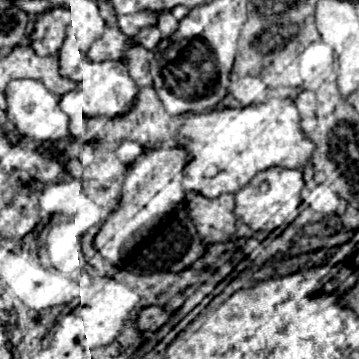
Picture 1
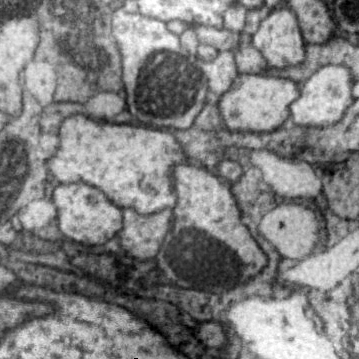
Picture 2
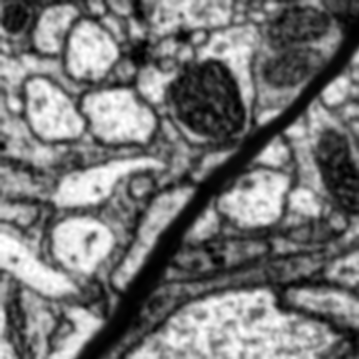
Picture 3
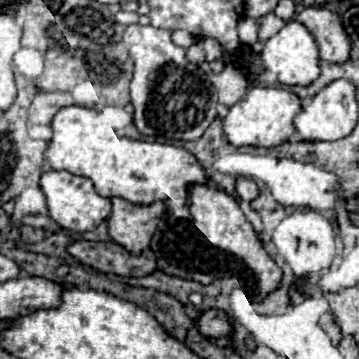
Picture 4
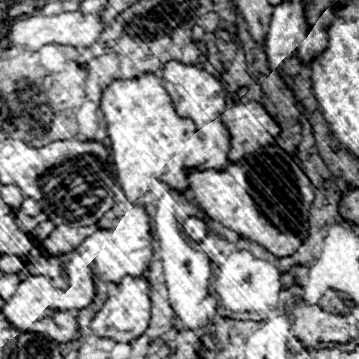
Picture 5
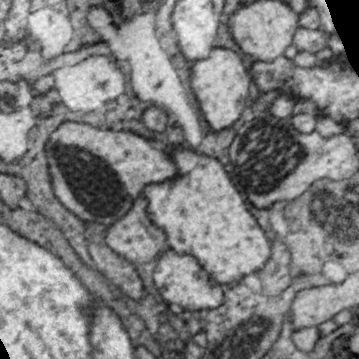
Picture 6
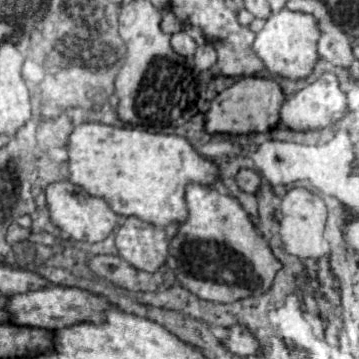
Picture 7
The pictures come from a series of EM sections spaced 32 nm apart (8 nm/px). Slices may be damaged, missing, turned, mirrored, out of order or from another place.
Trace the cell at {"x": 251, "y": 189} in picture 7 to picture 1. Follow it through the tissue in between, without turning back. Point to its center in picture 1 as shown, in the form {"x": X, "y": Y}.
{"x": 130, "y": 151}

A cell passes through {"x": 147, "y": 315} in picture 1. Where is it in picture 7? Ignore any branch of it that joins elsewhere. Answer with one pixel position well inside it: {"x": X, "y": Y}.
{"x": 238, "y": 340}

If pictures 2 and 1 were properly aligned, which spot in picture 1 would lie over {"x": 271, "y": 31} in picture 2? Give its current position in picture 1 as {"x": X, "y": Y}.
{"x": 85, "y": 16}

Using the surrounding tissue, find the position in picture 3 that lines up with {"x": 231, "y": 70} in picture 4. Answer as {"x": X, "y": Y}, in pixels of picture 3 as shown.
{"x": 152, "y": 70}

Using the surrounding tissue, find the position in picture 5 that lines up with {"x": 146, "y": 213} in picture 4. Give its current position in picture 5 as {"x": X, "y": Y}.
{"x": 237, "y": 141}

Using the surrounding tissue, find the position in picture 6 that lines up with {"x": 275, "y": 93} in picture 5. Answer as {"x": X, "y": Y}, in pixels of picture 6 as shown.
{"x": 124, "y": 277}

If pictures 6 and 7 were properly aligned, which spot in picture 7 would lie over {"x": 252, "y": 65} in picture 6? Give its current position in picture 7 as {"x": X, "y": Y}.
{"x": 256, "y": 69}

